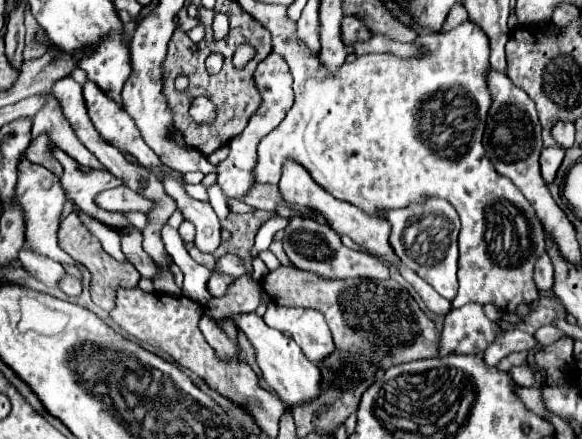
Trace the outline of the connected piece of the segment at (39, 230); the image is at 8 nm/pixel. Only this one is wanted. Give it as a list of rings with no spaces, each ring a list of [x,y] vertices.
[[[22,159],[18,163],[18,183],[16,183],[16,205],[24,211],[24,229],[26,229],[26,243],[30,251],[36,251],[44,257],[50,257],[62,265],[78,265],[68,253],[64,253],[58,245],[58,217],[62,213],[66,197],[58,183],[58,177],[52,175],[42,165],[30,163]]]

